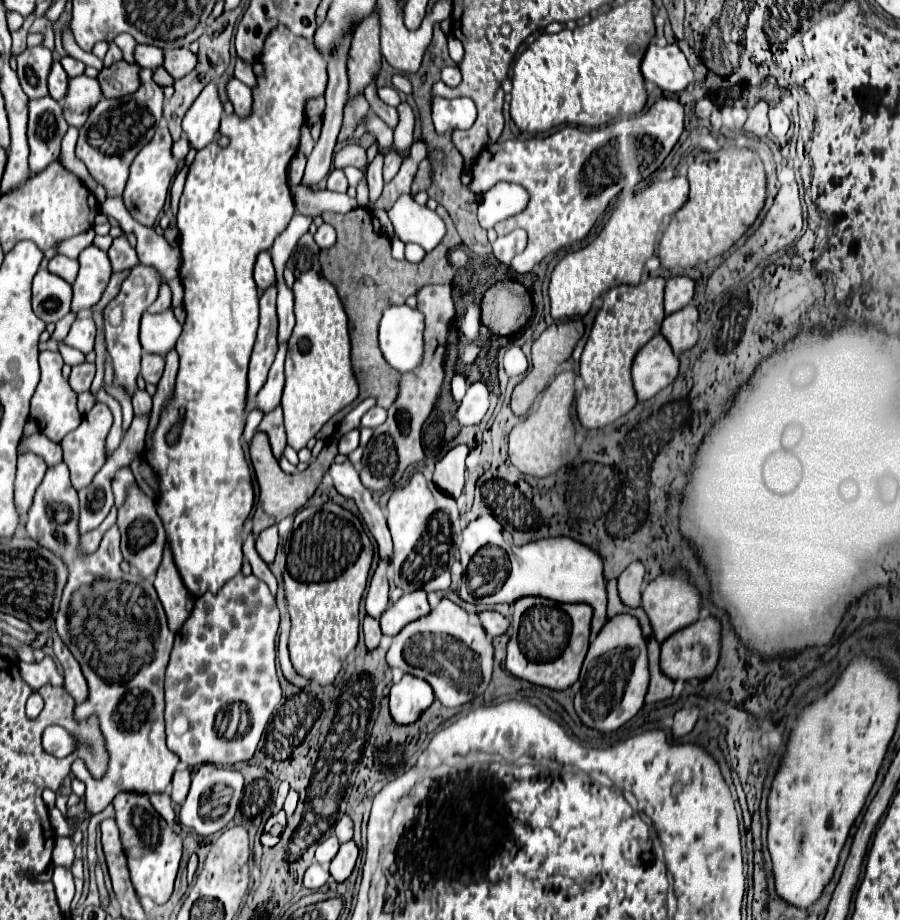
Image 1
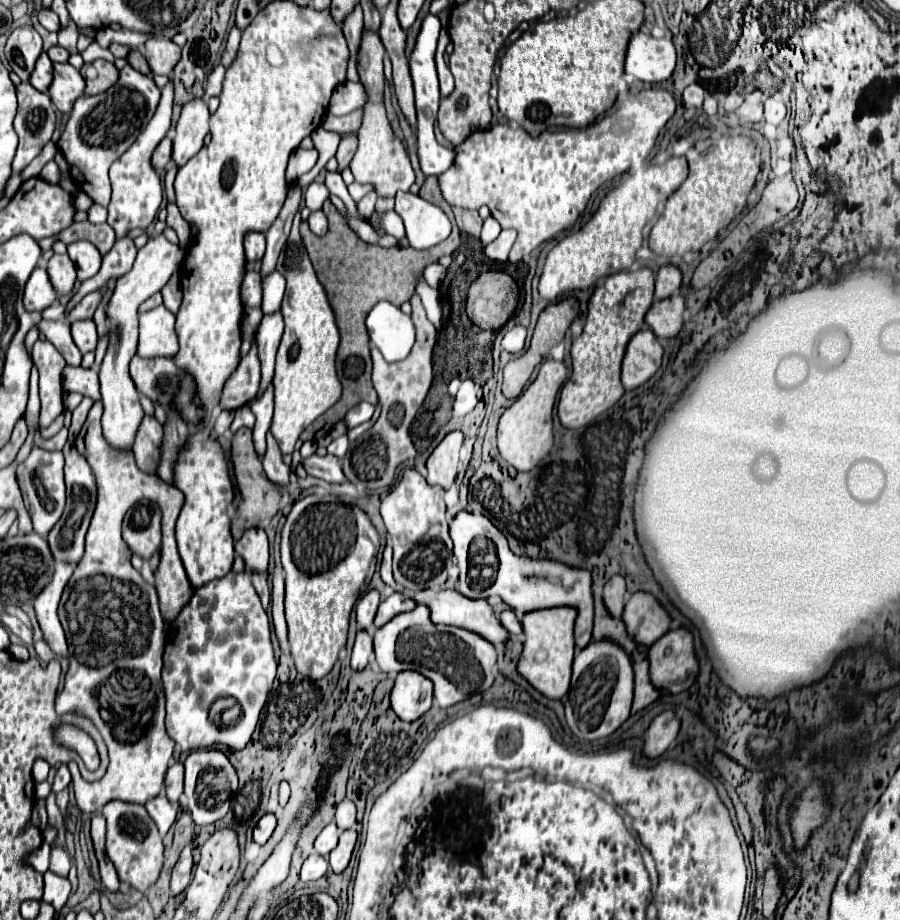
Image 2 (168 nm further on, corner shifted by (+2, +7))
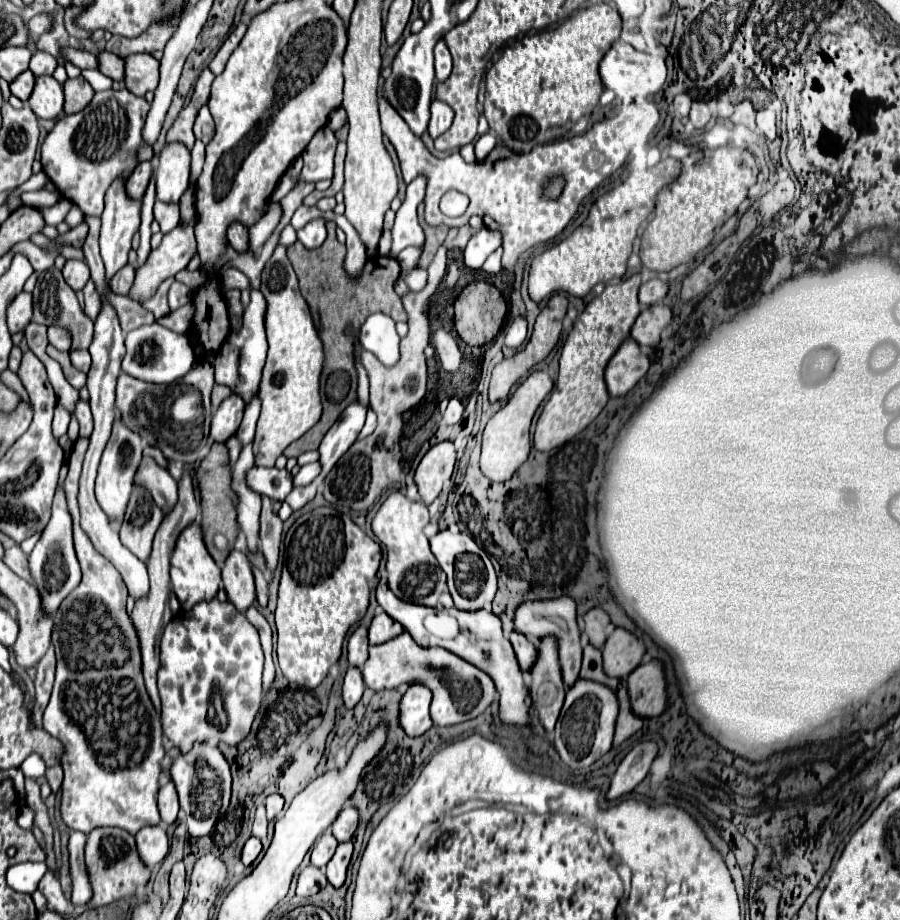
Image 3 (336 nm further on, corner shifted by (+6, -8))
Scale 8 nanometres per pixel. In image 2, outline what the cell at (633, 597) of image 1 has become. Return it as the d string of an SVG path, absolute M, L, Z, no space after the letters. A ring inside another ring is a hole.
M614 575L614 577L604 585L602 599L604 599L604 605L606 605L608 613L610 613L612 617L616 617L616 619L622 615L622 609L624 609L624 595L626 595L624 577Z

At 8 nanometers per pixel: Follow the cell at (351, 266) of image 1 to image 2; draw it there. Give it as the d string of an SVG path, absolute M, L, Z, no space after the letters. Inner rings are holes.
M436 176L426 178L420 188L419 195L440 207L448 214L452 223L450 237L426 251L414 251L412 247L388 247L386 249L380 245L364 243L362 239L356 237L356 233L352 233L348 229L346 221L340 217L338 209L330 201L324 203L324 213L330 223L328 233L324 237L318 237L304 227L300 231L302 241L308 249L310 261L314 265L314 271L316 271L320 283L324 285L326 295L330 297L330 305L332 305L336 325L340 331L340 347L336 353L336 371L338 371L338 379L342 383L342 397L320 419L316 419L310 427L304 429L304 433L300 435L302 441L313 440L320 435L330 433L330 429L346 415L346 411L352 409L354 405L358 405L360 401L368 401L372 405L378 403L378 397L376 397L376 391L374 391L372 379L370 379L372 359L370 359L370 341L368 341L368 333L366 333L366 325L364 325L368 311L378 301L390 301L400 307L404 301L408 301L414 295L416 277L422 275L424 267L430 263L436 263L442 255L452 255L460 245L460 231L458 231L451 206L442 197Z

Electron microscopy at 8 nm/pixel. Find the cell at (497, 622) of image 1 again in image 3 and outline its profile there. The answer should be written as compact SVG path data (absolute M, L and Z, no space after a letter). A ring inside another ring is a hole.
M512 632L510 642L514 646L514 652L516 652L516 658L518 658L522 670L528 670L536 660L536 646L532 642L528 642L526 636L522 636L520 632Z

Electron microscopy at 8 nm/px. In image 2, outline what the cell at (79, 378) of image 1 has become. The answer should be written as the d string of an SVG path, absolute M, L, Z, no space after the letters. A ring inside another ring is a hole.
M66 365L66 369L64 369L64 389L66 391L76 391L84 397L90 397L92 401L98 401L100 399L98 371Z

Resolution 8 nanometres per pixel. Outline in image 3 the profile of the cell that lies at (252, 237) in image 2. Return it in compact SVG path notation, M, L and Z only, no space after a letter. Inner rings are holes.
M232 224L232 226L228 228L228 242L230 242L230 246L232 246L236 252L240 252L240 254L248 252L248 248L250 248L248 230L246 230L242 224Z

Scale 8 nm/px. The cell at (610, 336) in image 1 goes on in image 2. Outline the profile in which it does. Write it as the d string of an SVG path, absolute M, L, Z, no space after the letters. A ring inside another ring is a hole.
M640 267L638 271L618 271L606 279L602 287L596 287L588 301L588 315L584 323L584 331L580 337L572 341L572 375L560 389L558 395L558 419L566 429L578 429L590 425L600 413L610 409L622 395L624 387L620 383L620 363L626 351L626 343L630 337L642 329L644 315L654 301L654 273L648 267Z

